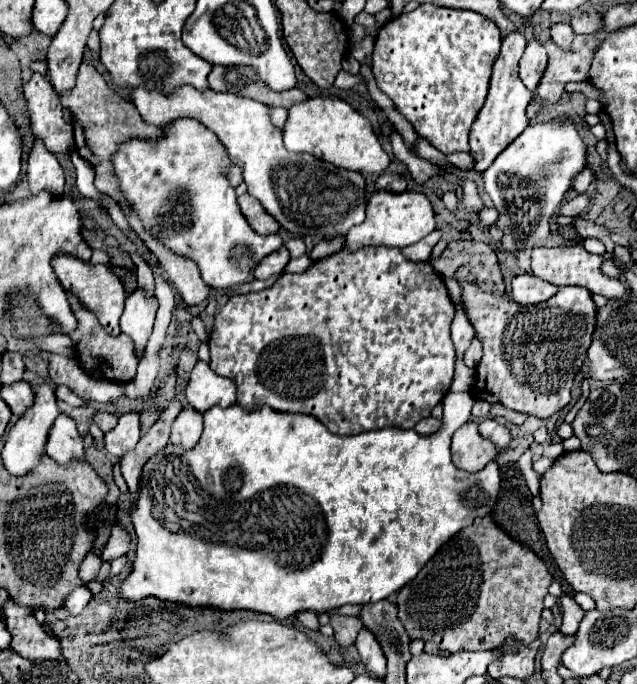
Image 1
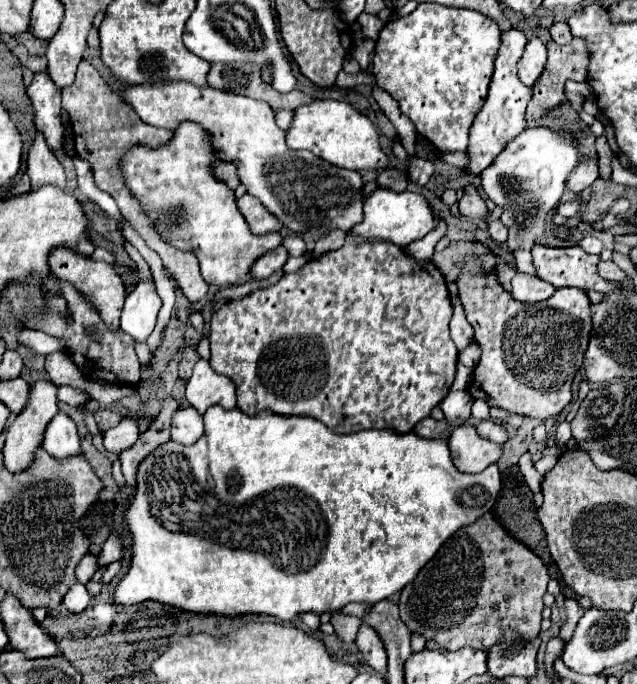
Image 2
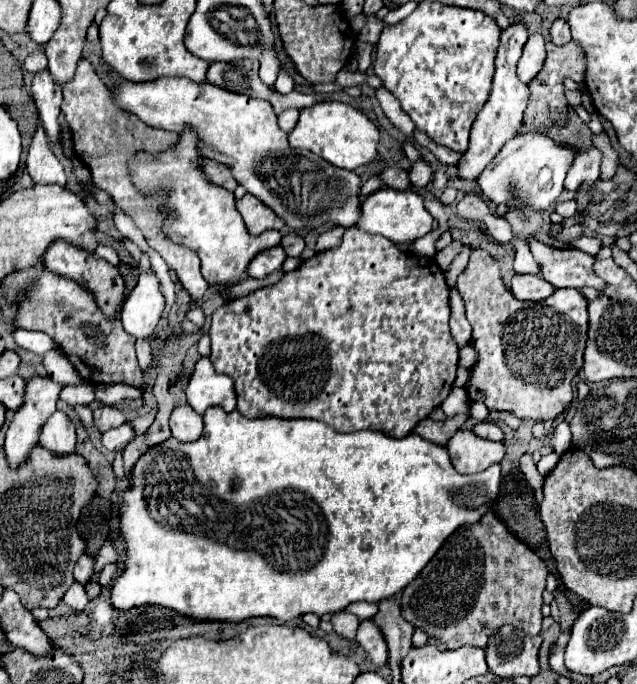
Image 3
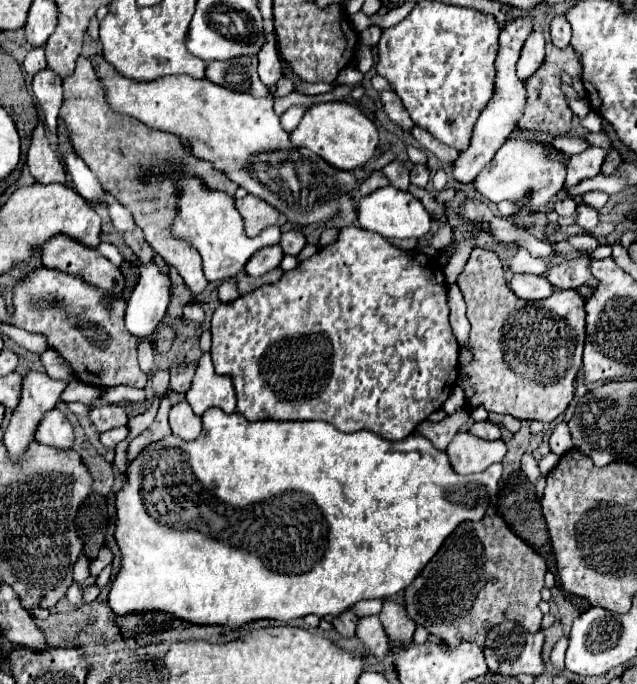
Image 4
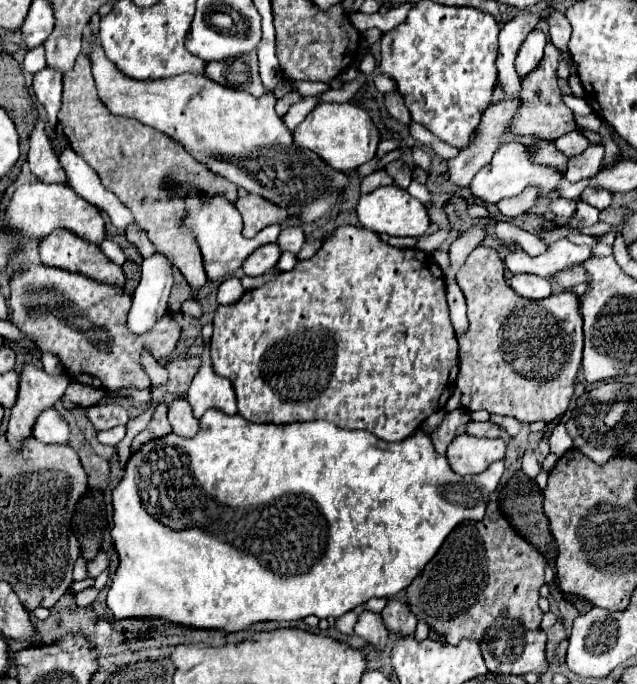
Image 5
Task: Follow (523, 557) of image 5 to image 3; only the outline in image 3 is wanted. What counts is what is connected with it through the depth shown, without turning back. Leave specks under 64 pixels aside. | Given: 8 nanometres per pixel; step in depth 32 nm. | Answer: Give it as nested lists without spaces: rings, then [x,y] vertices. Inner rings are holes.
[[[488,512],[488,514],[484,514],[476,524],[464,524],[464,526],[460,526],[460,528],[442,544],[442,548],[436,552],[436,556],[434,556],[434,558],[424,566],[424,570],[416,576],[416,580],[410,582],[410,584],[404,588],[402,600],[400,600],[400,608],[402,608],[402,616],[404,616],[406,622],[410,622],[414,628],[424,630],[424,632],[428,634],[428,638],[434,638],[438,644],[442,644],[442,646],[448,648],[448,650],[456,650],[456,648],[460,648],[460,646],[464,646],[464,644],[476,646],[476,648],[486,648],[486,646],[490,644],[488,640],[492,638],[492,634],[496,634],[496,630],[500,630],[504,624],[512,624],[514,628],[522,630],[522,632],[528,634],[528,636],[538,636],[538,634],[540,634],[540,622],[542,622],[542,612],[540,612],[540,608],[542,608],[542,592],[546,590],[546,578],[548,578],[548,570],[546,570],[546,564],[542,562],[542,558],[538,558],[524,542],[516,540],[516,538],[508,532],[508,528],[494,516],[494,512]]]

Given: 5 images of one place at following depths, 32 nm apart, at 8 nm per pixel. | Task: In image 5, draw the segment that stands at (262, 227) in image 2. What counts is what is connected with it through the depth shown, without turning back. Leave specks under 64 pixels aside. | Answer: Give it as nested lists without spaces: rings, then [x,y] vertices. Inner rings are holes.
[[[248,194],[244,198],[238,198],[234,204],[244,218],[246,238],[254,238],[262,228],[270,224],[282,224],[288,220],[288,214],[284,212],[284,208],[276,208],[276,204],[268,204],[268,200],[260,196]]]

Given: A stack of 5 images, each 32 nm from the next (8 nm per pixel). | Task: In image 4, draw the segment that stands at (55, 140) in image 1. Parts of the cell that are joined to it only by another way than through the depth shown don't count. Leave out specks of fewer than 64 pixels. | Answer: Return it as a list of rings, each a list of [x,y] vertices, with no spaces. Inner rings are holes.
[[[48,68],[40,70],[34,76],[32,92],[34,92],[38,106],[42,108],[44,126],[48,128],[48,132],[56,134],[58,112],[60,112],[60,106],[62,106],[62,82],[60,82],[60,78],[54,72],[50,72]]]

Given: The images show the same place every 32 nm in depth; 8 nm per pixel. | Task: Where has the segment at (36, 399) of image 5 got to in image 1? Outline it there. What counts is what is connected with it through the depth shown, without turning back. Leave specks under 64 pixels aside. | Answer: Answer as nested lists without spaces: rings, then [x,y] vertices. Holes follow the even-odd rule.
[[[42,384],[36,390],[36,404],[30,408],[30,412],[26,412],[10,430],[8,430],[8,438],[6,438],[6,446],[2,450],[2,460],[4,460],[4,468],[12,474],[12,476],[26,476],[30,474],[42,460],[42,456],[46,454],[46,442],[48,442],[48,432],[54,424],[54,420],[58,418],[60,410],[56,406],[56,396],[54,396],[54,388],[50,384]]]

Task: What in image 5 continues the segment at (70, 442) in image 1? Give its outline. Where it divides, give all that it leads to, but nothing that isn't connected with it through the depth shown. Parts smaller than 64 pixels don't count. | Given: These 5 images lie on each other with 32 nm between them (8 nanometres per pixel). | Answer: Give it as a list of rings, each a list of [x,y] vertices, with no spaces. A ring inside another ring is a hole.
[[[50,408],[44,410],[44,414],[40,414],[40,420],[36,422],[32,436],[44,444],[68,444],[70,426],[56,408]]]

